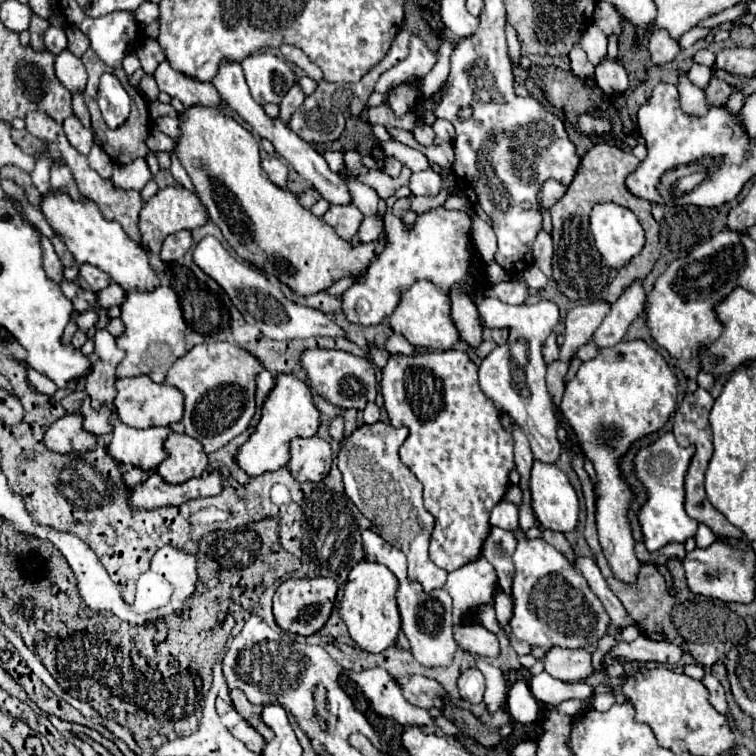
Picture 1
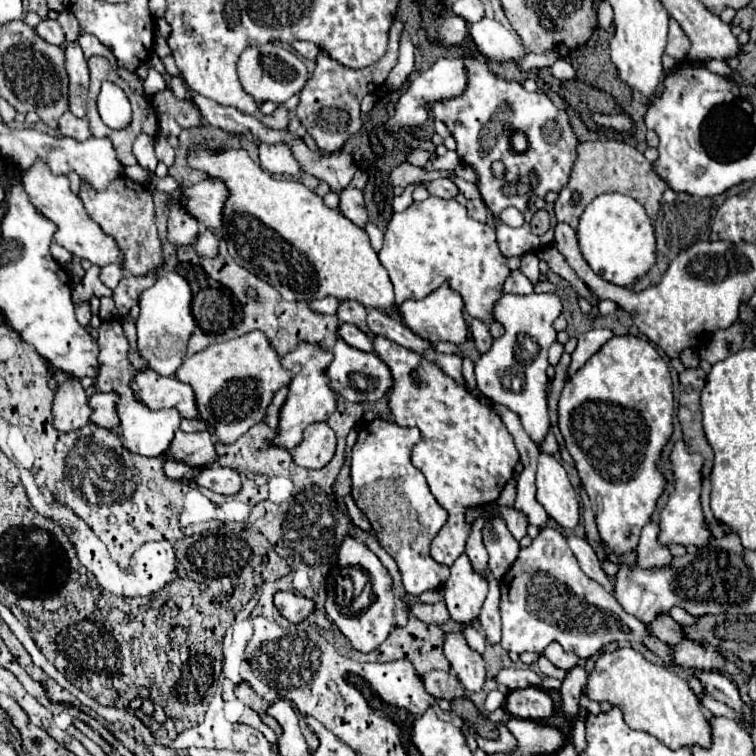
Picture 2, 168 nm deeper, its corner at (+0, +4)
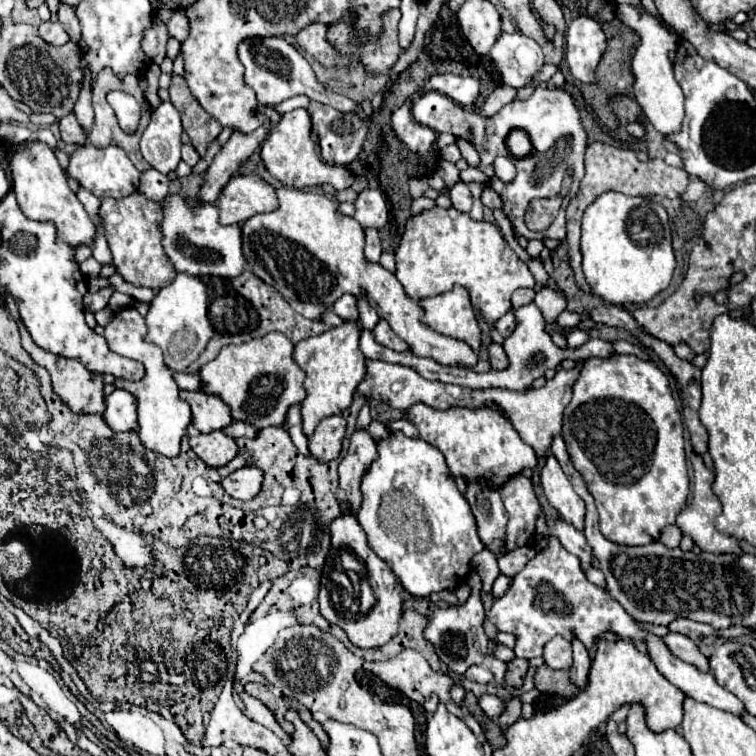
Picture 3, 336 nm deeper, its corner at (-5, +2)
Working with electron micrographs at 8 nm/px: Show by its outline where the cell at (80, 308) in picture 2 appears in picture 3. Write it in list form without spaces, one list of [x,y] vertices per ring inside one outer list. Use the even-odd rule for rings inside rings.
[[[111,286],[101,288],[101,290],[95,292],[95,294],[87,292],[87,294],[83,296],[83,308],[85,308],[87,312],[93,312],[93,314],[95,314],[95,312],[99,312],[99,310],[103,310],[103,308],[107,306],[111,294],[113,294],[113,288],[111,288]]]

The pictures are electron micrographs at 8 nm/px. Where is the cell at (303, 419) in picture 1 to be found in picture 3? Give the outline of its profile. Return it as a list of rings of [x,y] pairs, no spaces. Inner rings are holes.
[[[343,322],[339,328],[331,328],[319,336],[305,338],[295,344],[293,350],[295,364],[307,374],[303,386],[307,390],[305,400],[301,402],[303,434],[311,436],[315,426],[333,414],[341,414],[353,402],[355,386],[365,376],[365,356],[359,350],[359,324]]]

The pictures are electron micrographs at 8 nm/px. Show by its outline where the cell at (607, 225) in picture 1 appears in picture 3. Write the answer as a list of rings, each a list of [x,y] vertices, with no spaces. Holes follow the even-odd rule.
[[[603,192],[587,206],[581,224],[583,274],[591,292],[609,304],[643,304],[665,290],[675,270],[671,228],[663,206],[651,198]]]

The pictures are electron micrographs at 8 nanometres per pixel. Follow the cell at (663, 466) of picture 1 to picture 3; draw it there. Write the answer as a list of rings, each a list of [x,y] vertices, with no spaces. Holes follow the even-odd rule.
[[[693,456],[691,458],[691,464],[693,464],[693,474],[695,474],[695,484],[693,484],[693,500],[679,512],[677,516],[677,526],[681,528],[683,534],[691,536],[693,542],[705,550],[705,552],[715,552],[715,554],[741,554],[741,548],[739,548],[739,542],[737,538],[729,536],[729,534],[723,534],[715,528],[715,514],[719,514],[719,498],[717,494],[713,492],[713,480],[715,480],[715,474],[703,464],[701,456]]]

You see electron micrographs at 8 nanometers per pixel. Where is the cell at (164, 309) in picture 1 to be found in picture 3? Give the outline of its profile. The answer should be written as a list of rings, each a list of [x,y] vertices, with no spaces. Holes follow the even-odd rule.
[[[177,274],[171,284],[155,294],[145,322],[145,340],[161,348],[163,360],[173,372],[185,372],[185,368],[199,356],[213,336],[213,328],[207,318],[207,286],[191,274]]]

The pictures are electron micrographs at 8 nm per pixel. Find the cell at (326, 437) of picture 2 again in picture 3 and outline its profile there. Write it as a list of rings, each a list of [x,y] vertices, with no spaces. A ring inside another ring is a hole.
[[[329,416],[321,420],[309,438],[309,452],[319,462],[331,462],[341,452],[341,442],[345,436],[345,418]]]

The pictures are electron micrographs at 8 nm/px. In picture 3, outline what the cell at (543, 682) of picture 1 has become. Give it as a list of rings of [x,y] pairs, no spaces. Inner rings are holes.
[[[483,664],[481,666],[471,666],[471,670],[467,670],[465,676],[473,682],[479,682],[479,684],[493,684],[493,672]]]

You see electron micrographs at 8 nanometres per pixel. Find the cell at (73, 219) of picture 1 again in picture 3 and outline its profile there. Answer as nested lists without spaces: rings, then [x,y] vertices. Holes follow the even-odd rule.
[[[35,142],[23,152],[13,152],[11,156],[11,180],[13,180],[13,192],[17,196],[17,202],[23,210],[23,214],[37,222],[53,222],[57,226],[59,240],[77,248],[81,244],[93,246],[97,226],[85,212],[83,204],[77,200],[75,192],[69,188],[67,176],[57,162],[53,150],[45,142]]]

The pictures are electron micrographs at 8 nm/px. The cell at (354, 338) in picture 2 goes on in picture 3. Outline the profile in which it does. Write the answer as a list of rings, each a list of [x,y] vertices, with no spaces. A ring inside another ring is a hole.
[[[525,304],[525,306],[519,306],[515,308],[515,320],[517,320],[517,328],[513,330],[513,334],[509,338],[505,338],[503,342],[503,348],[505,348],[505,354],[507,354],[507,360],[509,360],[509,366],[503,368],[503,370],[495,370],[495,368],[489,368],[487,372],[475,372],[471,368],[459,368],[459,366],[443,366],[443,364],[437,364],[435,360],[431,358],[419,358],[411,352],[393,352],[393,350],[387,350],[385,346],[379,346],[375,342],[375,336],[369,332],[369,330],[361,330],[361,336],[359,336],[359,350],[365,354],[365,358],[371,358],[371,360],[385,360],[385,362],[399,362],[403,366],[411,366],[413,370],[417,370],[423,378],[427,380],[439,380],[439,382],[449,382],[449,384],[459,384],[459,386],[467,386],[467,388],[473,388],[473,390],[487,390],[487,388],[503,388],[503,390],[515,390],[515,392],[525,392],[533,386],[533,380],[535,378],[543,378],[545,376],[545,370],[549,368],[557,368],[557,364],[561,364],[565,358],[571,358],[571,356],[581,356],[583,358],[593,358],[593,356],[611,356],[615,354],[611,350],[611,344],[609,342],[603,342],[603,340],[589,340],[583,348],[577,348],[577,350],[561,350],[559,346],[555,346],[555,342],[551,340],[551,334],[547,332],[547,322],[539,310],[537,304]]]

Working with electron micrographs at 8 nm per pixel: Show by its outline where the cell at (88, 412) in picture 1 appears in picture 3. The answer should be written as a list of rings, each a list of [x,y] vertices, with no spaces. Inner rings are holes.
[[[113,390],[105,396],[105,412],[103,418],[115,432],[127,432],[137,426],[137,412],[135,412],[135,398],[125,390]]]

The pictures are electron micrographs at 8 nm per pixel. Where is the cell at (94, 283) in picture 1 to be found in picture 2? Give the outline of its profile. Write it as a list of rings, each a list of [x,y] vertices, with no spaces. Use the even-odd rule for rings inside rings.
[[[106,264],[100,272],[100,280],[104,282],[104,286],[108,286],[110,290],[114,290],[118,286],[118,282],[124,278],[124,268],[118,264]]]

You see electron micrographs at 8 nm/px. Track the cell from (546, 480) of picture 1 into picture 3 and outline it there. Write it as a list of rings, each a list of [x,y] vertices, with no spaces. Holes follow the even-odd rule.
[[[547,454],[547,464],[541,470],[541,486],[549,500],[549,504],[559,512],[559,516],[573,524],[577,530],[583,530],[585,520],[585,504],[575,494],[569,478],[561,470],[557,458],[553,454]]]

